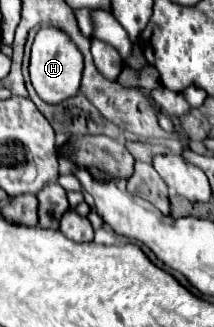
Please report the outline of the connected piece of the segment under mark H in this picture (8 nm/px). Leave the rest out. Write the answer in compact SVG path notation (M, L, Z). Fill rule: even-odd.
M40 28L30 54L30 78L34 90L44 102L60 104L66 98L76 96L80 88L82 68L82 54L78 52L76 44L70 44L70 38L64 32L58 32L58 28Z

